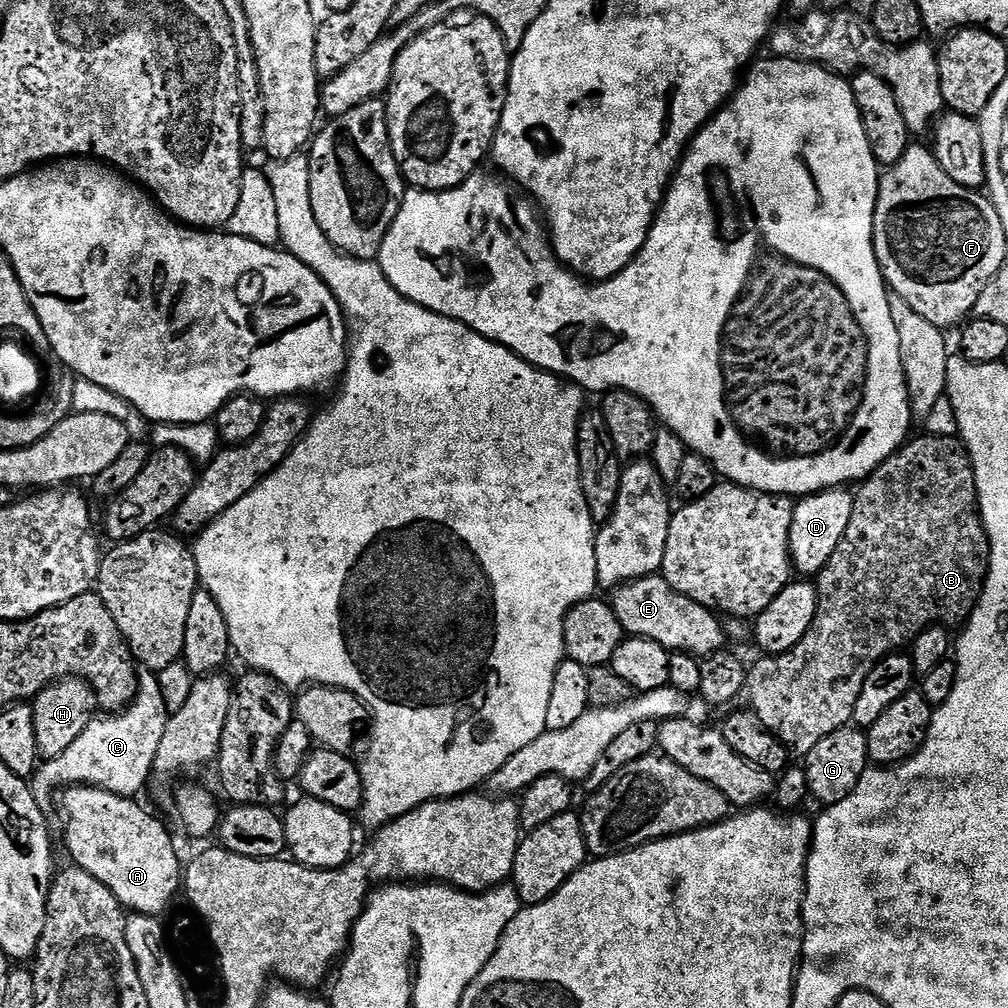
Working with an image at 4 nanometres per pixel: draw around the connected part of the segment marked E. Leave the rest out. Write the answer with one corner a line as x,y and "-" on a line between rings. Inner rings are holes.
663,575
645,576
643,580
622,584
611,596
611,606
629,637
653,640
669,653
691,653
697,658
711,656
725,647
726,628
721,617
713,609
704,608
689,596
674,590

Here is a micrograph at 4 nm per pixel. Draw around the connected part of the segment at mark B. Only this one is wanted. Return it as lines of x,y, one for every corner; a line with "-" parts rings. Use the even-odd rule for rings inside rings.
929,436
909,439
900,451
895,452
885,464
881,464
867,480
859,485
860,492
855,493
854,514
850,514
850,526
846,526
846,534
842,542
838,542
838,550
830,554
830,562
820,571
818,577
818,599
816,601
816,617
812,628
796,643
789,652
780,652
776,656
765,655
756,665
748,668
748,677
744,683
742,700
747,707
776,735
788,748
789,753
807,758
810,750
826,738
826,734
834,734
834,730
847,728
853,723
854,702
858,702
858,694
862,694
862,686
874,670
874,666
885,656
899,653
907,649
912,641
918,638
929,626
939,622
944,626
963,625
976,609
980,601
980,592
984,588
984,579
988,577
988,535
980,522
980,506
976,502
976,479
972,469
972,459
968,450
956,436

